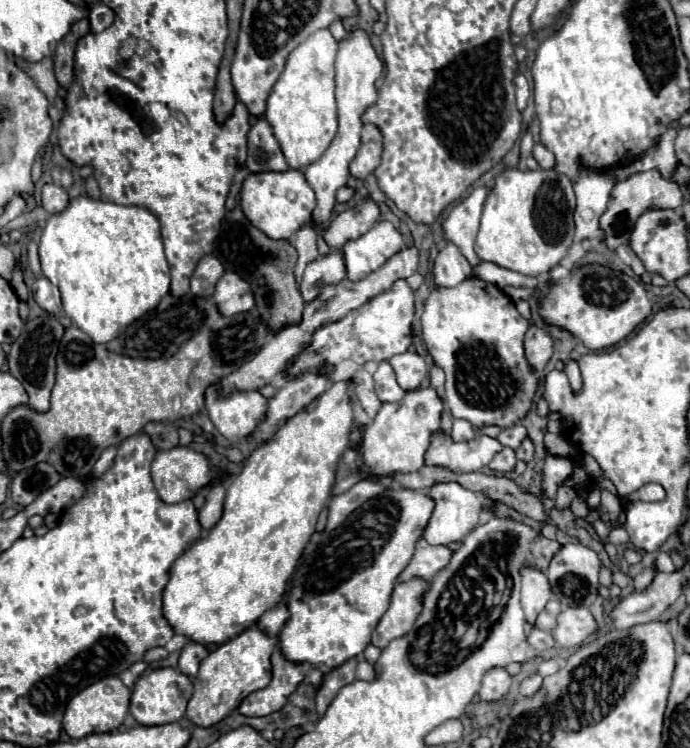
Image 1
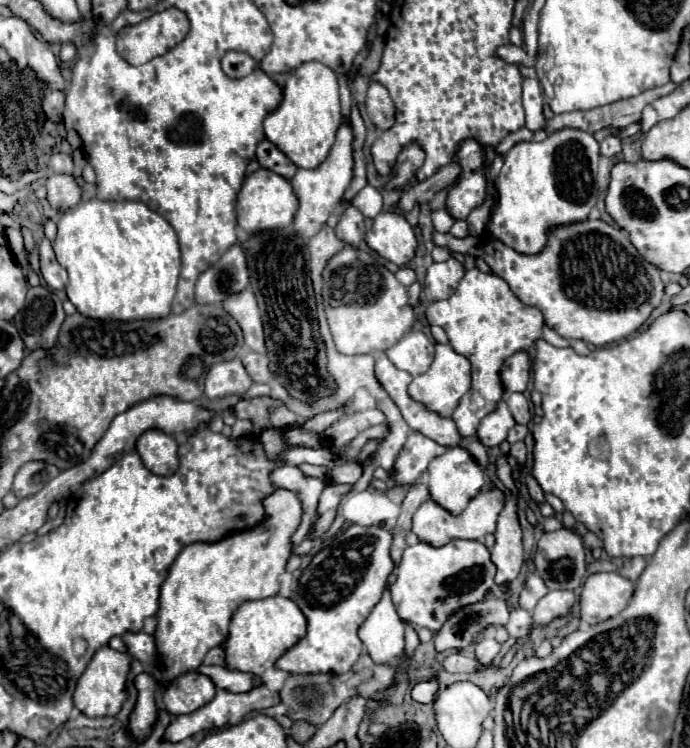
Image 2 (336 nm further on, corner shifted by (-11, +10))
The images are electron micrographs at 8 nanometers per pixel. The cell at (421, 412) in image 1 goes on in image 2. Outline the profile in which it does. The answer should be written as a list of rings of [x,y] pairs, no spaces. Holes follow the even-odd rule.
[[[436,345],[436,357],[430,369],[418,377],[412,379],[408,393],[414,401],[420,401],[426,409],[432,409],[434,413],[440,413],[442,417],[452,417],[460,397],[468,393],[470,389],[470,361],[456,353],[450,345]]]

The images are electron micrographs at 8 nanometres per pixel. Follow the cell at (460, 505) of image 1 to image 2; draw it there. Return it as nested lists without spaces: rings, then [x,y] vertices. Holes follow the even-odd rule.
[[[462,447],[448,449],[444,455],[432,459],[430,465],[428,465],[428,489],[430,489],[430,497],[442,509],[448,509],[448,513],[462,513],[466,509],[468,501],[472,501],[472,497],[476,497],[476,493],[480,493],[480,489],[484,485],[486,485],[486,475],[484,475],[482,467]]]

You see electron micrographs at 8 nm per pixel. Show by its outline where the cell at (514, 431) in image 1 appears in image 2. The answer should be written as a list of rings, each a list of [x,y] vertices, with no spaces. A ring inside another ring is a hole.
[[[510,393],[510,395],[506,397],[506,403],[508,403],[508,409],[510,409],[512,417],[516,419],[516,423],[528,425],[528,423],[532,421],[528,399],[526,399],[522,393]]]

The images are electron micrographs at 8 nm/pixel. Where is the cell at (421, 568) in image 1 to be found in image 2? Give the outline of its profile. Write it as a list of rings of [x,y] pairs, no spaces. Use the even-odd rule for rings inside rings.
[[[484,487],[460,515],[450,515],[440,505],[436,505],[432,499],[422,503],[418,511],[414,513],[412,521],[412,533],[418,537],[418,541],[428,541],[428,545],[448,545],[452,539],[476,539],[482,541],[488,533],[496,531],[496,519],[504,507],[504,495],[496,487]]]

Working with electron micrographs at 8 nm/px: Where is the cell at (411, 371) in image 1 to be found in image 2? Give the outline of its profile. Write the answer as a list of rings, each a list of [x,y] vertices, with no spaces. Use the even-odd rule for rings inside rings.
[[[410,331],[394,347],[390,347],[386,355],[398,369],[404,369],[416,377],[428,371],[434,357],[434,341],[422,331]]]

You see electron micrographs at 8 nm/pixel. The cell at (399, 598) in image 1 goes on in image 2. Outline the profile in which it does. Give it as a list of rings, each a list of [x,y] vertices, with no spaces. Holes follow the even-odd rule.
[[[456,539],[456,541],[450,541],[448,545],[438,547],[438,549],[428,543],[416,543],[416,545],[404,549],[402,561],[398,565],[398,575],[390,587],[390,593],[392,593],[392,601],[396,605],[396,613],[404,623],[420,625],[420,627],[426,627],[436,633],[456,609],[480,601],[492,589],[494,573],[496,573],[496,567],[490,561],[490,553],[488,553],[486,545],[480,541]]]

